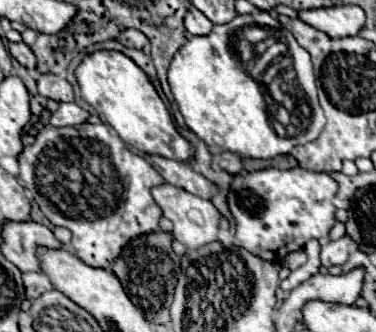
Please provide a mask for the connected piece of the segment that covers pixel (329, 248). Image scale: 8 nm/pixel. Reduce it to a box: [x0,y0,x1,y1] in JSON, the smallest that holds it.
[321,235,351,267]

